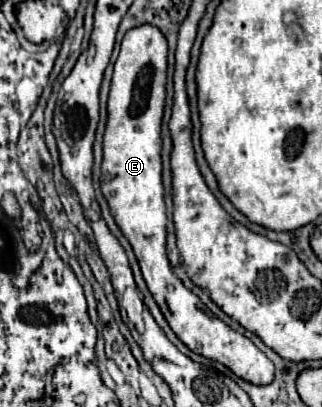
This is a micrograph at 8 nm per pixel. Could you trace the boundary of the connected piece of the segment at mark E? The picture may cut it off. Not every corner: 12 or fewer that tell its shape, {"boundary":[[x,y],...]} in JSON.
{"boundary":[[124,35],[100,187],[190,351],[252,385],[272,361],[172,273],[160,123],[166,39]]}

